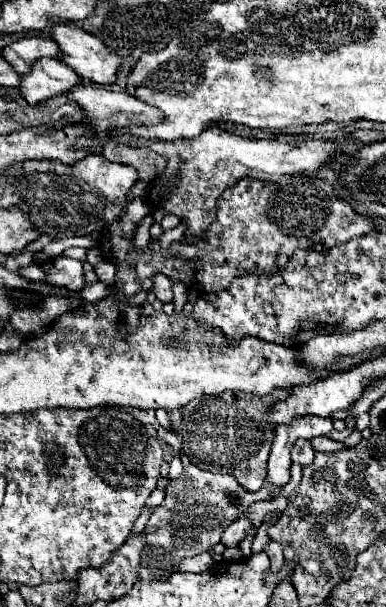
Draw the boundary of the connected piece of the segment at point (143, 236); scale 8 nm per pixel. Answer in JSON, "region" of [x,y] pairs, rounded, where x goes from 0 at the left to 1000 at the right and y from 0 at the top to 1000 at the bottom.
{"region":[[[386,356],[365,362],[365,369],[355,376],[355,386],[350,386],[350,412],[365,412],[370,405],[386,402],[386,395],[391,395],[391,389],[386,389],[391,369],[396,369],[396,359],[386,359]]]}

